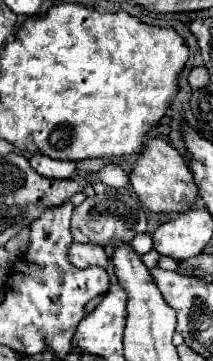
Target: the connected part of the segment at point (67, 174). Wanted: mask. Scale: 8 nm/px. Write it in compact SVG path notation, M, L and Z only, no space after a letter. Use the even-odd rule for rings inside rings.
M31 156L29 160L31 168L45 176L45 178L53 178L53 180L67 180L77 172L77 164L69 162L69 160L49 160L49 156Z

